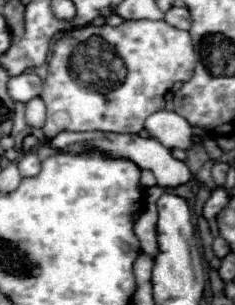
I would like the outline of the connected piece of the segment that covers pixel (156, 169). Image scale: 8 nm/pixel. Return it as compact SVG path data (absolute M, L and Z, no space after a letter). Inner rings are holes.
M93 130L93 132L63 132L63 134L57 134L51 140L51 144L57 150L69 152L69 154L83 152L83 146L89 146L89 148L97 148L101 152L107 152L115 158L129 158L135 164L139 164L139 168L151 170L161 188L179 188L179 186L185 186L193 180L193 174L187 168L187 164L181 162L181 160L175 160L163 144L155 142L155 138L141 138L139 134L115 134L115 132L97 132L97 130Z

